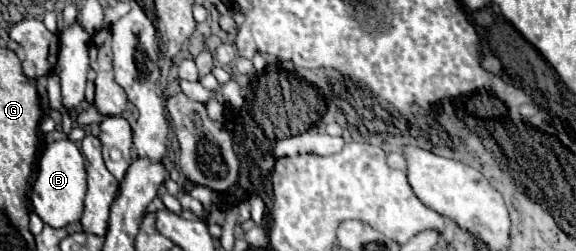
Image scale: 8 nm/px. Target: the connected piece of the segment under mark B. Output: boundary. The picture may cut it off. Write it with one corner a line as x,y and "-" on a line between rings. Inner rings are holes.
56,140
46,144
38,160
38,176
30,196
34,212
42,218
44,224
52,228
64,228
82,218
84,194
86,194
86,168
84,156
76,148
76,144
70,140

